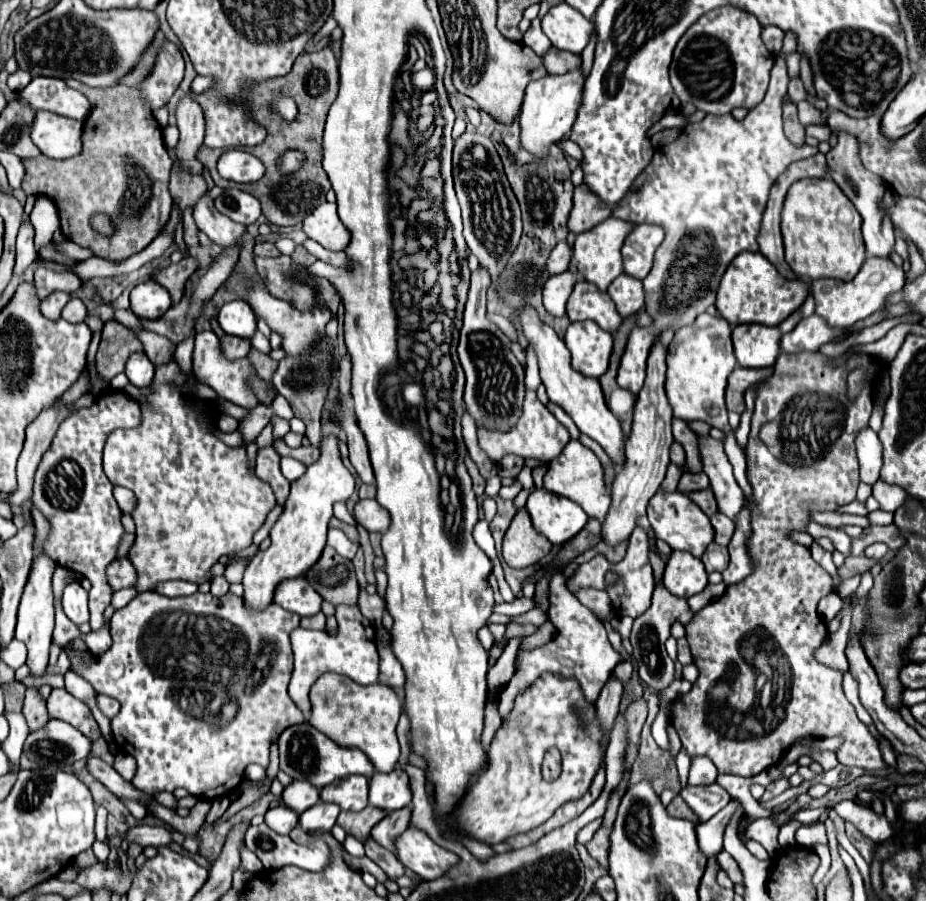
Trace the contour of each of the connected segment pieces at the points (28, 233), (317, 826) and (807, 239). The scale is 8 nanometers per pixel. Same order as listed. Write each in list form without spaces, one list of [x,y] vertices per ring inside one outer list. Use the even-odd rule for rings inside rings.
[[[23,223],[17,235],[17,261],[15,261],[15,273],[21,275],[25,269],[37,259],[37,251],[33,245],[33,227],[31,223]]]
[[[319,801],[317,805],[313,805],[311,809],[307,809],[305,813],[299,815],[299,825],[309,835],[323,835],[333,829],[337,815],[339,815],[337,805]]]
[[[801,179],[791,185],[781,213],[781,231],[785,259],[803,279],[833,277],[849,281],[865,261],[861,215],[831,179]]]

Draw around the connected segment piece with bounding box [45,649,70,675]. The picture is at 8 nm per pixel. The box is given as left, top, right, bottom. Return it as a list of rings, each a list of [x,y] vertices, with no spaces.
[[[62,649],[56,665],[47,667],[45,675],[51,673],[64,675],[69,669],[70,669],[70,661],[68,660],[66,653],[64,652],[64,649]]]

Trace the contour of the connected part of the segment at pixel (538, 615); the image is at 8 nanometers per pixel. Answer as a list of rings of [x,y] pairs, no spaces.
[[[531,609],[531,611],[523,613],[523,615],[511,617],[509,623],[519,623],[519,625],[527,625],[527,623],[531,623],[531,625],[537,625],[537,627],[539,627],[539,625],[545,623],[545,619],[547,619],[547,613],[543,613],[541,609]]]

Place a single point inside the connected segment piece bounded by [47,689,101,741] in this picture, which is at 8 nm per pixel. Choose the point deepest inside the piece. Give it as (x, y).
(61, 704)

